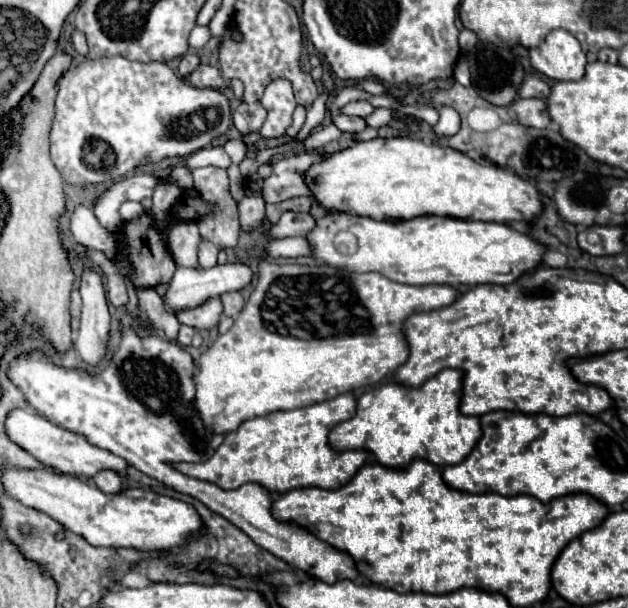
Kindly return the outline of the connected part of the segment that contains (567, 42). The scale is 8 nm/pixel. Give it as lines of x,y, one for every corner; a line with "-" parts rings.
552,30
542,46
530,50
530,64
550,80
580,80
586,70
586,54
572,34

